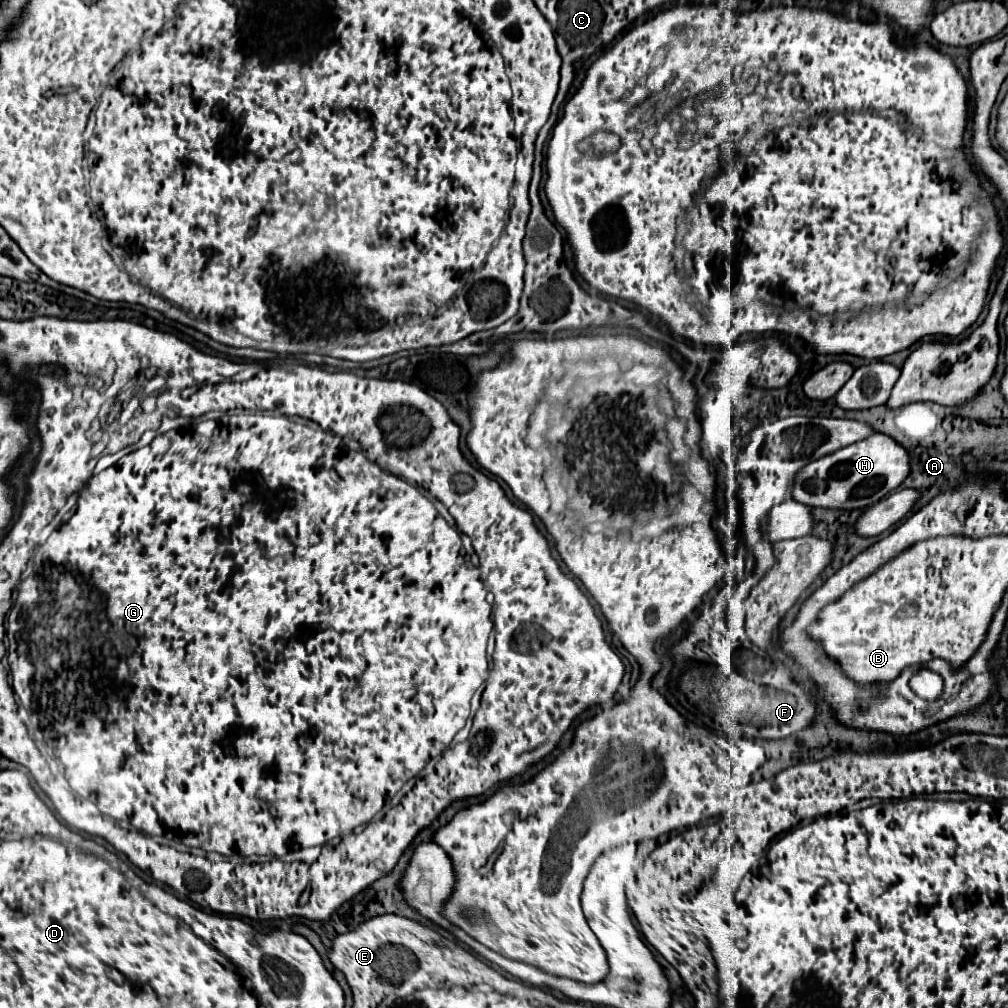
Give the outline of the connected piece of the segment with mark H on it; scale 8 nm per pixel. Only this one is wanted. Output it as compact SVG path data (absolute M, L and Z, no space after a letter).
M872 433L860 443L848 445L808 463L808 467L802 467L792 483L792 499L808 507L844 511L866 509L894 491L908 475L908 469L908 453L904 447L896 445L896 441L888 439L888 435Z

